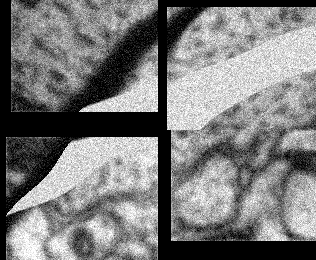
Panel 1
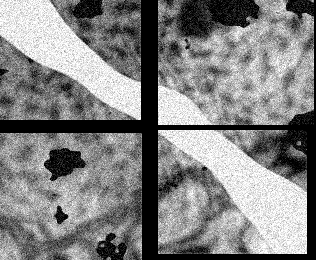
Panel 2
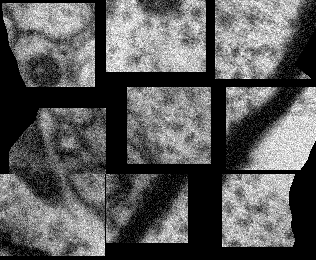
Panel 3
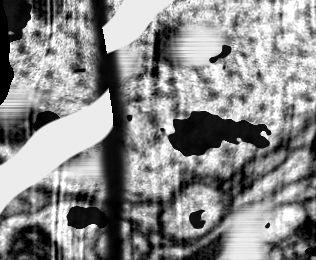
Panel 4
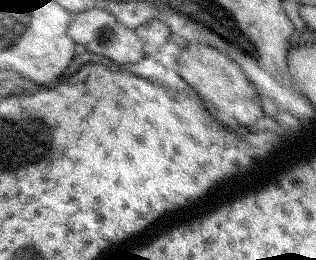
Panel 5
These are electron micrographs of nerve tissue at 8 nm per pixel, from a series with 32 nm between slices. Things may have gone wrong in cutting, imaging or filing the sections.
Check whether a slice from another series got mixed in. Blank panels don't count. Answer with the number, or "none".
none

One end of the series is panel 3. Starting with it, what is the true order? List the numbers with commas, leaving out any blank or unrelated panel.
3, 2, 1, 5, 4

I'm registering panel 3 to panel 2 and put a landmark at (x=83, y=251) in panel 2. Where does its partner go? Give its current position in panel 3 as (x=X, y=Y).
(x=84, y=119)

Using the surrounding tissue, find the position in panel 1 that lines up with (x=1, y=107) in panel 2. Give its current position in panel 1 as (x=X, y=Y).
(x=58, y=87)

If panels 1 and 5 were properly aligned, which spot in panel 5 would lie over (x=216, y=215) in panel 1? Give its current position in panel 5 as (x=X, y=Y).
(x=216, y=58)

